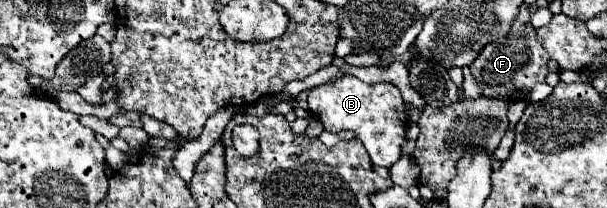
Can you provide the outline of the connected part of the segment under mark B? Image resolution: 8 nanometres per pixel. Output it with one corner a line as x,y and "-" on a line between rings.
343,74
341,78
329,80
309,90
309,110
323,122
325,130
329,132
353,130
357,138
363,142
375,166
391,168
399,160
409,120
399,88
395,84
391,82
365,84
351,74

